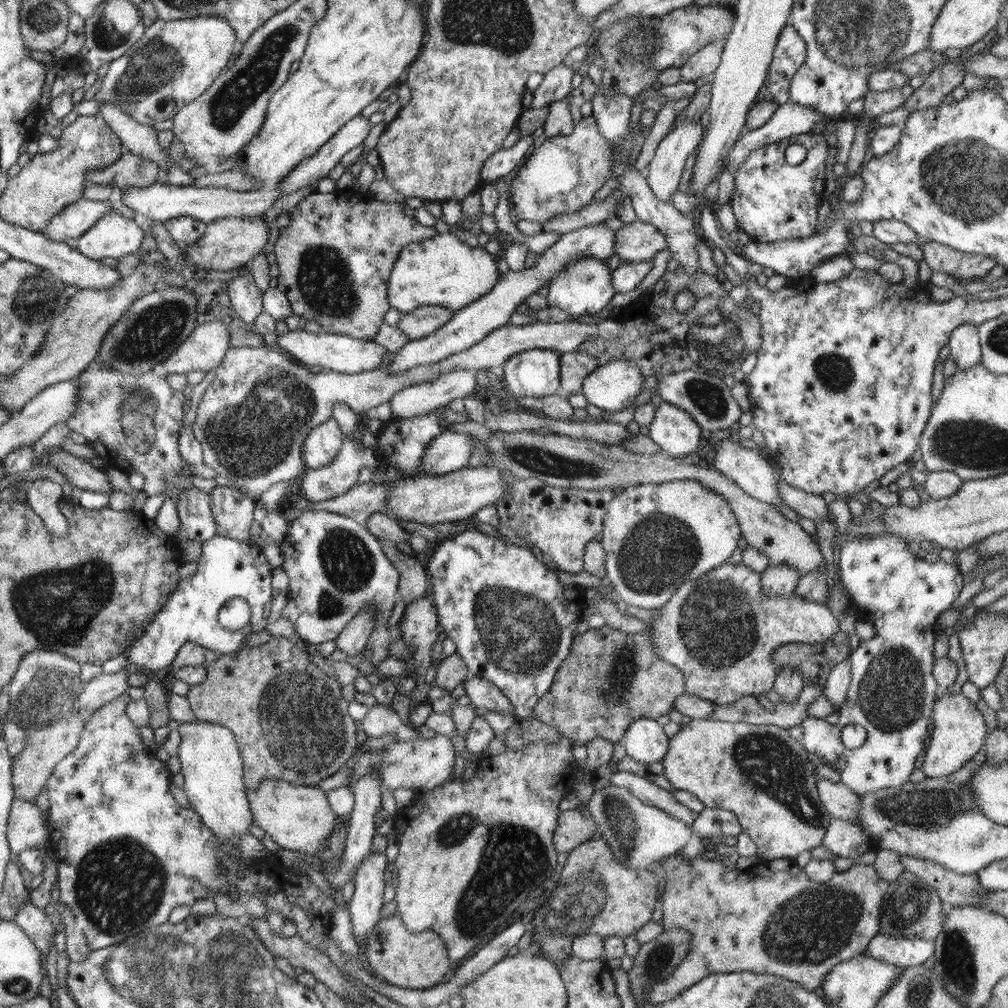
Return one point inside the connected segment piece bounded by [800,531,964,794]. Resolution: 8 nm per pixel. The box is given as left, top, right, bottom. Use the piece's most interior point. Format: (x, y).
(892, 691)

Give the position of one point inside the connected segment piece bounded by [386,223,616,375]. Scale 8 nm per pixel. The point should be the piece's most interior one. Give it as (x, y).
(469, 325)

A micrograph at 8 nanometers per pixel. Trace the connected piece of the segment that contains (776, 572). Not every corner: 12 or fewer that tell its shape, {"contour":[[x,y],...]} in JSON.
{"contour":[[786,564],[761,572],[766,596],[793,594],[798,572]]}

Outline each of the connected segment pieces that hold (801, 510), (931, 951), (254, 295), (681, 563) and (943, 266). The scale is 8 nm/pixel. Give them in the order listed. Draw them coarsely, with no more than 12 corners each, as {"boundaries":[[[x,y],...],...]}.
{"boundaries":[[[778,482],[783,504],[814,522],[830,520],[820,495]],[[878,932],[864,954],[898,967],[935,955],[935,940]],[[246,266],[228,282],[231,305],[253,326],[264,310]],[[694,480],[607,506],[602,548],[628,606],[662,608],[726,563],[741,527]],[[936,241],[920,245],[933,271],[965,284],[986,277],[997,263]]]}

